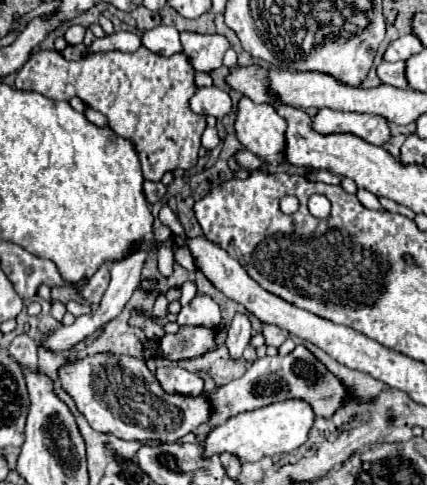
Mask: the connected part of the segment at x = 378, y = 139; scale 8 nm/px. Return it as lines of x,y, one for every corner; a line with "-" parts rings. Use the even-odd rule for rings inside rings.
322,108
314,116
314,126
320,134
356,134
362,140
382,146
390,140
390,128
386,118
376,114
356,114
356,112
336,112

